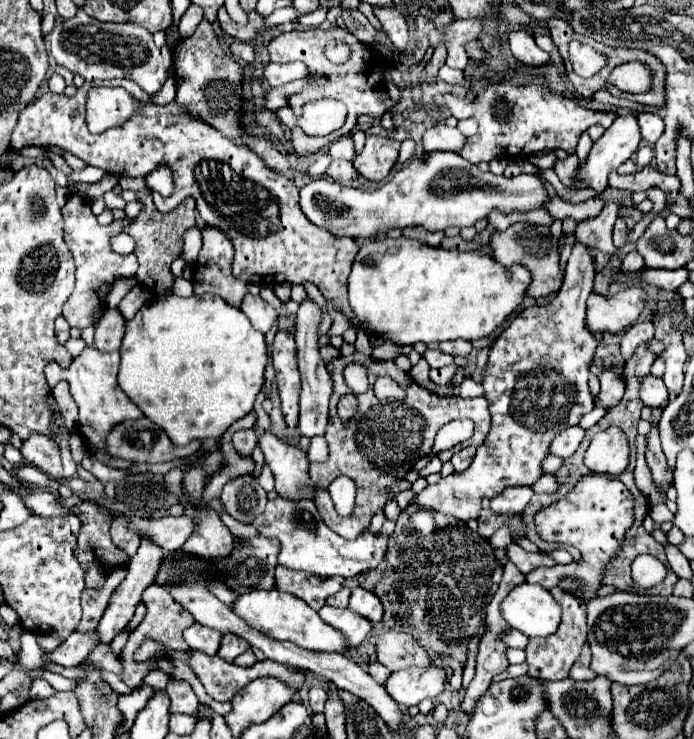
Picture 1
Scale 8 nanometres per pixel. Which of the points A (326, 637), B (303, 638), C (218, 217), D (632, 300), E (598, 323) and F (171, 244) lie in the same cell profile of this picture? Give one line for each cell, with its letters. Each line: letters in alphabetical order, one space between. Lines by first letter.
A B
C
D E
F

